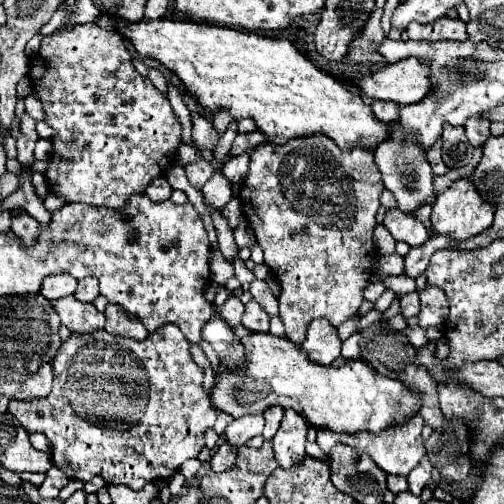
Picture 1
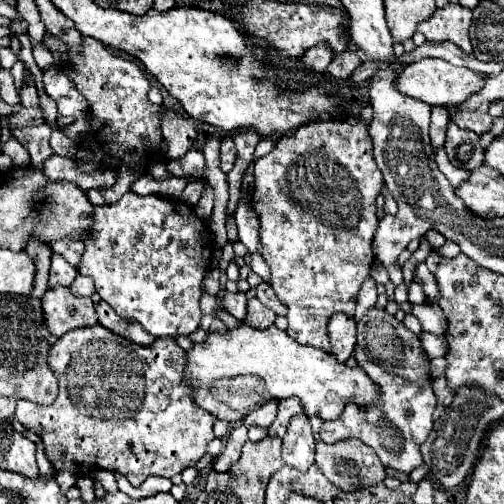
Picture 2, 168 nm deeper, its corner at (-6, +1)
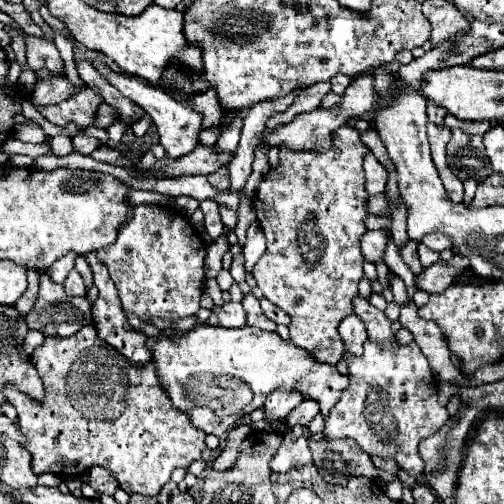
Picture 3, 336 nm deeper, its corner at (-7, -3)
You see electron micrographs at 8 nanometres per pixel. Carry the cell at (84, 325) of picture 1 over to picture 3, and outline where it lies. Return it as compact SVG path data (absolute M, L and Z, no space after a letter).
M40 276L40 292L34 308L28 312L28 328L42 332L44 336L72 336L76 334L82 326L92 322L90 314L90 302L86 298L72 298L64 292L62 284L52 282L48 276Z

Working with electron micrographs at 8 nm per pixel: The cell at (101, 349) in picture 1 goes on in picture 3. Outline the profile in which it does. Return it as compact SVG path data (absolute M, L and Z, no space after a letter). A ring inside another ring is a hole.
M94 324L68 338L46 338L44 346L32 352L32 362L46 386L44 402L18 396L16 390L6 390L4 396L18 410L20 432L28 438L26 448L32 454L32 470L36 474L52 472L76 478L92 466L102 466L116 476L120 488L128 494L154 496L170 480L172 470L186 470L206 448L206 432L198 430L186 412L172 406L152 360L148 366L134 366L98 336ZM72 362L116 362L116 366L124 366L128 370L128 402L92 382L92 386L84 386L84 394L72 394L72 402L76 402L72 406L68 402L68 370L72 370Z

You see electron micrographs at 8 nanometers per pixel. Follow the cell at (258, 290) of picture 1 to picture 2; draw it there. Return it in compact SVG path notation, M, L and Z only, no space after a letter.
M261 282L261 284L257 286L257 298L259 298L259 302L261 302L263 306L271 308L277 316L285 316L285 314L287 314L287 308L277 300L273 288L271 288L267 282Z

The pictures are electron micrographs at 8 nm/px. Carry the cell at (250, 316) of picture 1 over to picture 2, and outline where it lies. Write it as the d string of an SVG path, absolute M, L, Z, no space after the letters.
M257 298L248 300L245 324L253 326L253 328L269 328L275 322L275 318L277 316L269 308L265 308Z

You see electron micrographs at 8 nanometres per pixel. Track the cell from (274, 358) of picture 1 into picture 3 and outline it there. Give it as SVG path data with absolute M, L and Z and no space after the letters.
M200 324L178 338L148 338L148 348L154 352L152 358L156 360L158 378L172 398L172 404L186 412L196 428L218 438L222 438L238 418L262 408L266 396L274 390L298 390L304 398L316 400L320 414L328 418L340 394L348 388L348 378L340 374L336 366L316 362L290 340L282 340L276 332L264 332L260 328Z

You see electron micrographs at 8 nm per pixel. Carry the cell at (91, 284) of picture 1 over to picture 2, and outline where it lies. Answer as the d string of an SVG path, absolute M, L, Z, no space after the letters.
M81 274L75 278L75 282L73 282L69 288L71 288L71 292L77 294L77 296L91 296L91 294L95 292L93 280L87 278L87 276L81 276Z

